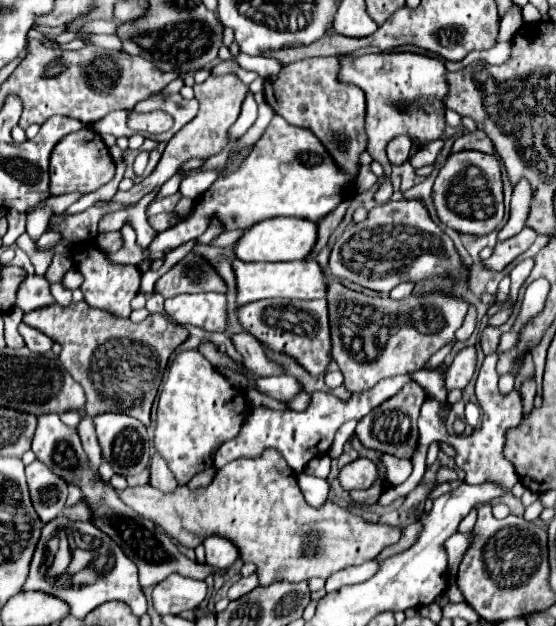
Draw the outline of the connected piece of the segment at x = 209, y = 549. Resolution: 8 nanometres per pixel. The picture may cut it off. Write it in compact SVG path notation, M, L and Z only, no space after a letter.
M208 536L202 544L206 548L206 564L214 568L226 568L240 556L236 552L236 546L222 536Z

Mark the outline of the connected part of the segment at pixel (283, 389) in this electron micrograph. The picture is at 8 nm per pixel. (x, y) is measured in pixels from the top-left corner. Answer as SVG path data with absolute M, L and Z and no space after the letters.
M270 376L270 378L258 378L254 382L256 390L272 396L276 400L288 400L300 392L300 384L292 376Z

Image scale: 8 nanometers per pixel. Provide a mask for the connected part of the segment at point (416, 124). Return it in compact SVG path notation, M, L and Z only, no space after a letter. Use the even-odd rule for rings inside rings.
M382 52L382 54L368 54L368 56L338 56L340 60L340 82L352 82L366 94L368 104L368 118L366 118L366 132L368 132L368 152L370 156L384 166L385 176L390 176L392 169L386 154L386 144L406 134L420 144L428 144L438 140L444 132L444 104L442 98L448 92L446 84L446 68L442 60L412 54L412 52ZM396 102L410 102L412 108L408 112L398 112L394 108Z

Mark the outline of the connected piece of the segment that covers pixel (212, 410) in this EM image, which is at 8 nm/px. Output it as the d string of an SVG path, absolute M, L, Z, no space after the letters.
M186 350L172 358L158 398L154 444L178 484L188 484L192 476L212 466L210 452L240 432L248 412L244 392L232 388L198 350Z

